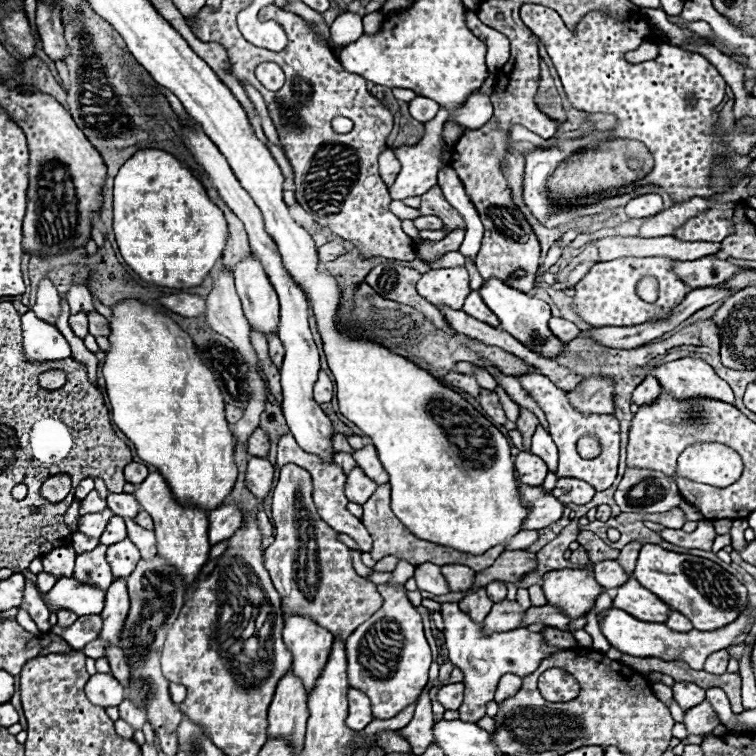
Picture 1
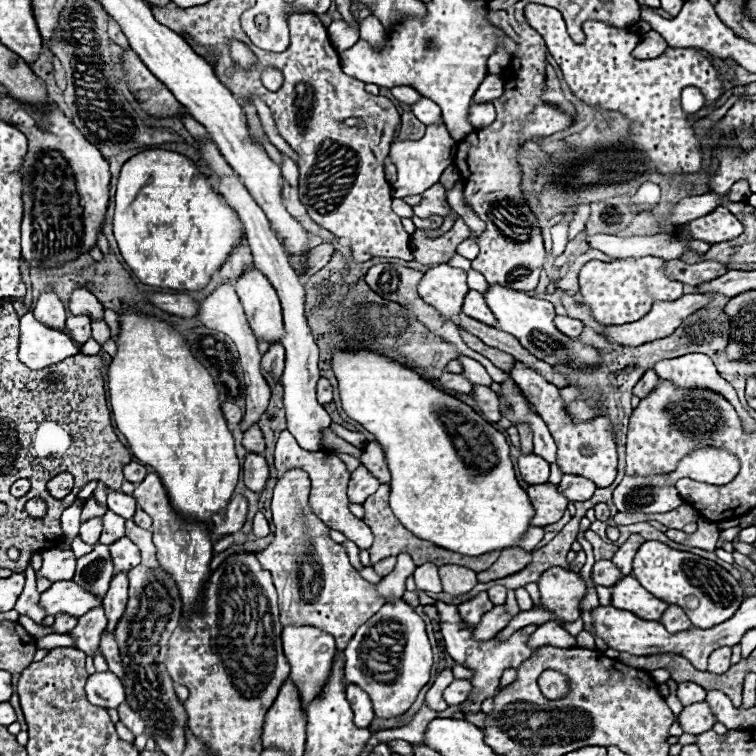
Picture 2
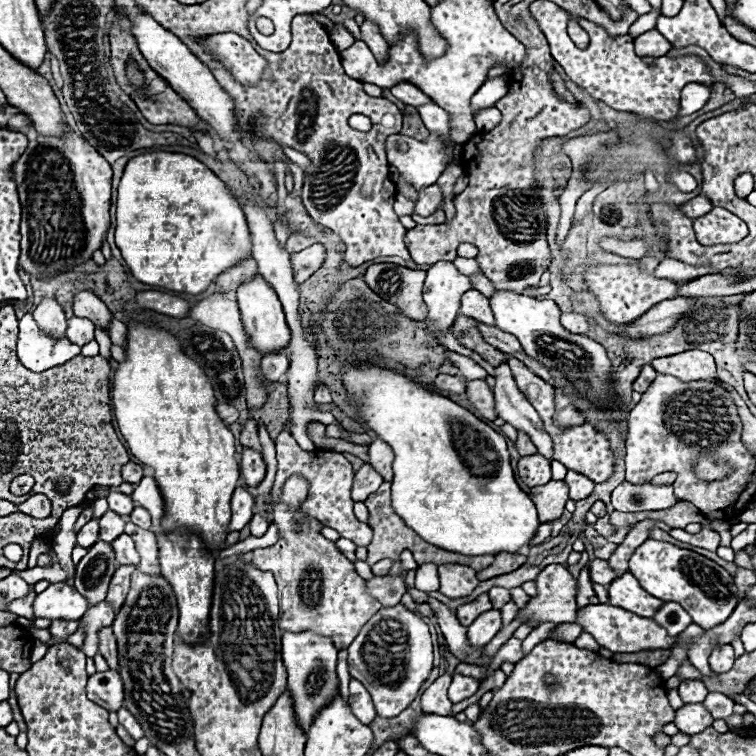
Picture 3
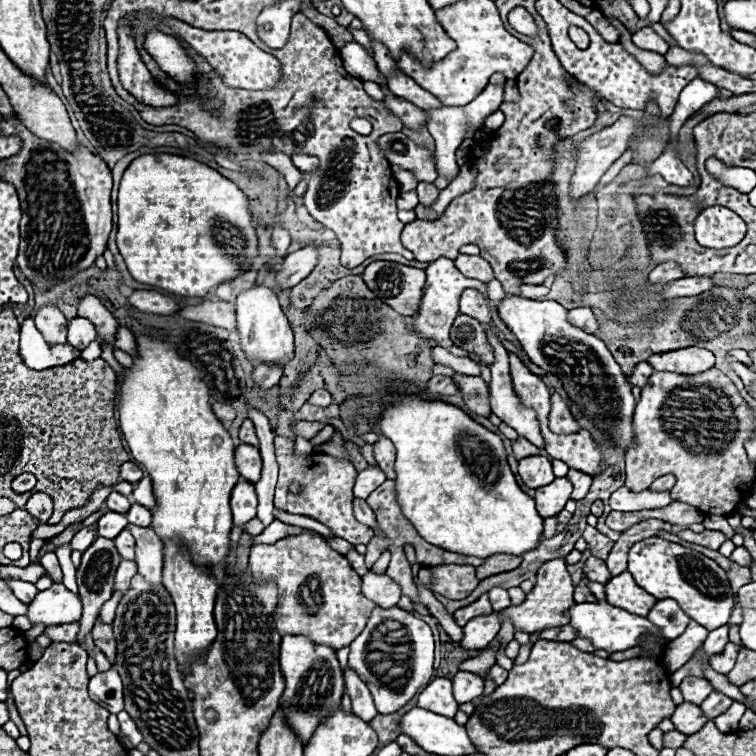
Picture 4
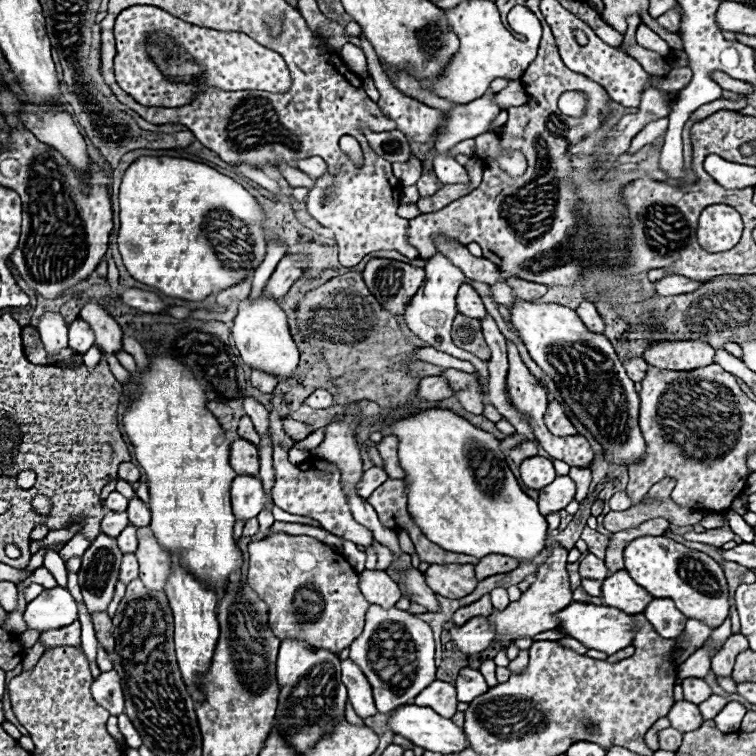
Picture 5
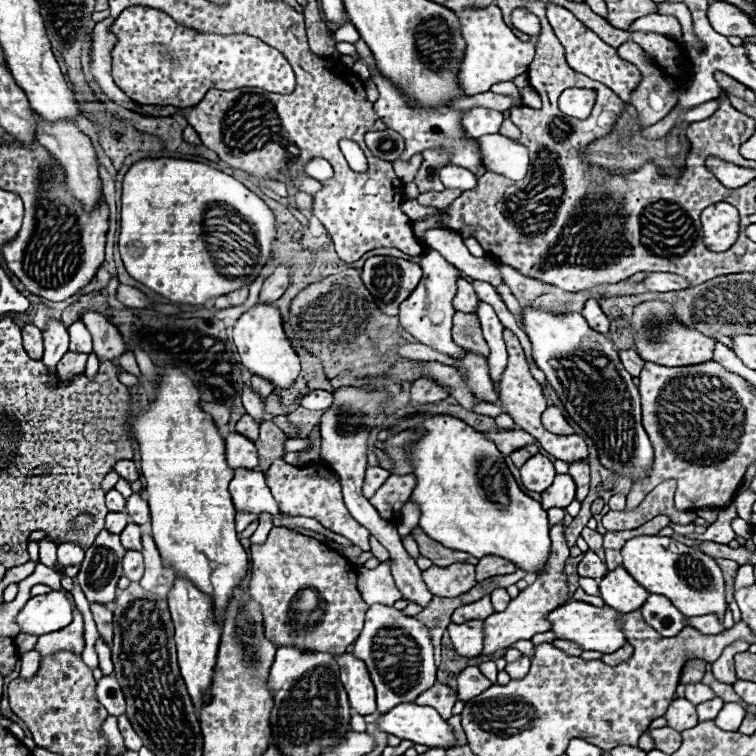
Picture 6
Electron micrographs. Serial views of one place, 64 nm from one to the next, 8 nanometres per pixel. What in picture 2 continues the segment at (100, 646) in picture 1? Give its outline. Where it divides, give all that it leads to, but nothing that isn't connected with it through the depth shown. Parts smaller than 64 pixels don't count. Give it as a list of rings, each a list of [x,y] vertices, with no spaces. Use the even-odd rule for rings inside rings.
[[[118,572],[118,574],[114,574],[114,578],[110,582],[110,590],[106,592],[106,596],[102,600],[106,616],[108,616],[108,626],[106,626],[108,632],[114,632],[118,620],[122,618],[126,600],[128,600],[128,574]]]

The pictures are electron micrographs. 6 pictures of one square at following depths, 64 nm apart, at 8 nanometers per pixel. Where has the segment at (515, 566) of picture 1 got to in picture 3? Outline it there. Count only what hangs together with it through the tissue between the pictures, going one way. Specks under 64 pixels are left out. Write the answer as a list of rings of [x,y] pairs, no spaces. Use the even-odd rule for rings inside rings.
[[[500,552],[494,556],[494,562],[484,568],[484,570],[478,570],[476,576],[478,580],[490,580],[494,576],[502,576],[502,574],[508,574],[508,572],[514,572],[516,568],[520,568],[522,564],[526,562],[526,554],[520,554],[520,552]]]

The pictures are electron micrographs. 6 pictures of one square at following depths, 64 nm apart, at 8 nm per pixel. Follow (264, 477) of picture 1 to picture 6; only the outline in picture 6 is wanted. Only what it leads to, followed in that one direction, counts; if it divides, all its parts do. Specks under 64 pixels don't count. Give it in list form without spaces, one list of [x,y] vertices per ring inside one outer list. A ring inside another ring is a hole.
[[[230,432],[224,438],[224,444],[226,444],[226,460],[232,468],[238,468],[238,466],[256,468],[258,466],[256,446],[246,436],[240,436],[238,432]]]

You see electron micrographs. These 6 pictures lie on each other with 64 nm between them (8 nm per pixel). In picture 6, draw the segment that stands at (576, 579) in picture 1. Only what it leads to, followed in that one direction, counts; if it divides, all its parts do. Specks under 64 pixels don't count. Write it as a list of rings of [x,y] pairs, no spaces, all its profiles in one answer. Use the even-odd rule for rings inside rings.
[[[558,522],[550,528],[550,538],[552,538],[552,558],[550,562],[546,564],[544,572],[540,572],[540,576],[536,578],[534,584],[530,584],[526,590],[522,590],[518,594],[518,598],[510,600],[508,608],[504,612],[494,612],[492,616],[488,616],[484,620],[484,648],[482,648],[482,654],[480,656],[490,656],[498,650],[504,650],[504,648],[510,648],[512,644],[516,644],[518,640],[530,640],[534,634],[540,634],[540,632],[548,632],[552,630],[552,624],[548,624],[546,620],[546,614],[552,612],[554,608],[562,606],[564,602],[568,602],[568,594],[566,594],[566,576],[562,572],[564,568],[564,562],[568,558],[568,546],[566,546],[566,540],[564,540],[564,524]]]

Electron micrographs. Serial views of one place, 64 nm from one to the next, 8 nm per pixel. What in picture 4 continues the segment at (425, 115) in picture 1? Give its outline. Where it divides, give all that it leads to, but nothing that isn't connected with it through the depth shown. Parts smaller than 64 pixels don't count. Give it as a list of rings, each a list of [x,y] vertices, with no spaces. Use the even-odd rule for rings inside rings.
[[[488,84],[482,94],[478,98],[474,98],[470,104],[466,106],[442,106],[442,108],[428,108],[428,130],[436,142],[436,166],[438,166],[438,176],[444,176],[448,180],[458,176],[458,164],[454,158],[454,152],[458,150],[458,146],[462,144],[464,136],[468,132],[478,132],[482,130],[484,124],[484,116],[490,116],[492,112],[496,112],[502,104],[502,92],[504,86],[492,86]]]

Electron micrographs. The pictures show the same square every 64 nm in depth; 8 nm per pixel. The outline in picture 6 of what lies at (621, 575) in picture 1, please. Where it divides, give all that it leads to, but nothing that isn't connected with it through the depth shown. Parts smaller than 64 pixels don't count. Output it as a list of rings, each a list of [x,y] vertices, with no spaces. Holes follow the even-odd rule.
[[[586,550],[584,560],[578,564],[578,574],[588,578],[602,578],[606,572],[608,572],[606,564],[592,550]]]

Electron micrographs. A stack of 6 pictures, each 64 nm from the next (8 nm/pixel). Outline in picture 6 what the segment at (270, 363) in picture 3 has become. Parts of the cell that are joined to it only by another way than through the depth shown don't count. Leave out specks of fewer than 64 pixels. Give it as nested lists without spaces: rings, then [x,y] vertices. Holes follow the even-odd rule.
[[[252,376],[252,390],[254,390],[260,398],[266,398],[274,388],[272,388],[272,384],[270,384],[268,380],[264,380],[264,378],[260,378],[260,376]]]

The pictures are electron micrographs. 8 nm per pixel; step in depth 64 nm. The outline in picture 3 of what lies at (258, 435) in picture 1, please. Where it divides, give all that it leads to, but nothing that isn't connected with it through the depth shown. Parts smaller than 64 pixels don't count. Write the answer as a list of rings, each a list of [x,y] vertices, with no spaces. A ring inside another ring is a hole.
[[[250,418],[244,424],[244,428],[240,432],[240,444],[242,446],[248,446],[248,448],[254,448],[254,450],[262,450],[260,440],[258,440],[258,428],[256,428],[256,420],[254,418]]]

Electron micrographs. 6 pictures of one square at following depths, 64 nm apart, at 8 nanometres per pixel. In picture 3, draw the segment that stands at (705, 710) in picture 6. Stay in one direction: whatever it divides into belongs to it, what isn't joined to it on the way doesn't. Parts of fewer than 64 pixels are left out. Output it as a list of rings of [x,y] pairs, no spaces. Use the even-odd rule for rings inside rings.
[[[710,692],[704,700],[706,710],[712,714],[712,718],[722,718],[722,720],[730,720],[734,716],[734,700],[730,700],[726,694],[720,692]]]

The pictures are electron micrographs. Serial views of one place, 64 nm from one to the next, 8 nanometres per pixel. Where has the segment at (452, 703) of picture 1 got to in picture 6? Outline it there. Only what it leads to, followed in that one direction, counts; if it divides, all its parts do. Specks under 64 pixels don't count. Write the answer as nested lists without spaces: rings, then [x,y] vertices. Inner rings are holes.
[[[468,666],[458,674],[458,698],[464,702],[482,694],[490,686],[492,682],[478,670],[478,666]]]

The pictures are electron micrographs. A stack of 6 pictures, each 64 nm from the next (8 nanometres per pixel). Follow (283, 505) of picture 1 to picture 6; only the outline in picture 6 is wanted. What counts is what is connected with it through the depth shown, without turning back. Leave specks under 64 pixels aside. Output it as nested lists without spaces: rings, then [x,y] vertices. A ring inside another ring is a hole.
[[[273,527],[264,544],[250,546],[250,556],[250,596],[254,602],[260,604],[264,618],[264,636],[268,636],[268,640],[272,640],[276,648],[294,646],[304,652],[344,654],[346,648],[360,636],[368,604],[360,598],[360,592],[356,588],[356,568],[338,552],[330,550],[326,544],[312,537],[286,527]]]

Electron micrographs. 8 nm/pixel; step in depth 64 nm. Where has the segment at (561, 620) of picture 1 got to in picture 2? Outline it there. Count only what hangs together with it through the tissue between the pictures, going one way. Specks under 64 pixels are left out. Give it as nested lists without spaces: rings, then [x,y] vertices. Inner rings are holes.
[[[532,608],[532,610],[520,612],[520,614],[516,614],[516,616],[510,620],[510,624],[496,636],[496,640],[506,640],[506,636],[512,636],[512,632],[516,632],[516,630],[528,626],[528,624],[538,624],[538,626],[540,626],[540,624],[550,622],[550,620],[552,620],[552,616],[550,616],[546,610],[536,610],[536,608]]]

